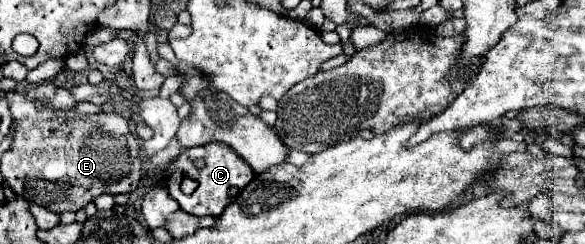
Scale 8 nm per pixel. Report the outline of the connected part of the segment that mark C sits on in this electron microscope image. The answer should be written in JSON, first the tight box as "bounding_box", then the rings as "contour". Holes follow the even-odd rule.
{"bounding_box":[168,143,254,217],"contour":[[[208,143],[208,145],[200,145],[200,147],[192,147],[192,149],[184,149],[170,165],[168,165],[168,191],[170,197],[178,201],[180,209],[202,217],[202,215],[210,215],[210,217],[220,217],[222,211],[240,195],[240,191],[254,179],[254,171],[250,165],[244,163],[244,159],[240,159],[230,147],[222,145],[222,143]],[[184,177],[190,179],[198,179],[200,185],[196,189],[196,203],[192,201],[192,195],[184,195],[180,191],[180,183]]]}

